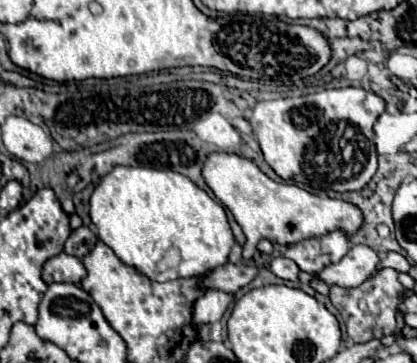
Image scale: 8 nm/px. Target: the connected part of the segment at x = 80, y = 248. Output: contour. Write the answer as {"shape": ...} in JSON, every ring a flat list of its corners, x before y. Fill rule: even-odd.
{"shape":[[80,226,78,230,74,230,74,232,68,236,68,240,66,240,66,244,64,244,64,252,66,252,66,254,72,254,72,256,76,256,76,258,84,258,84,256,94,248,96,240,98,240,98,238,96,238,86,226]]}

